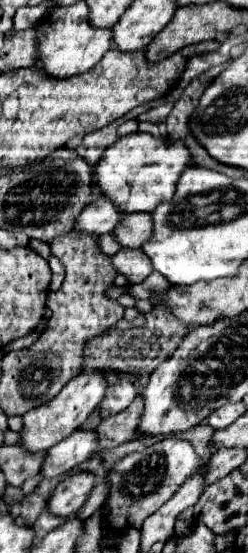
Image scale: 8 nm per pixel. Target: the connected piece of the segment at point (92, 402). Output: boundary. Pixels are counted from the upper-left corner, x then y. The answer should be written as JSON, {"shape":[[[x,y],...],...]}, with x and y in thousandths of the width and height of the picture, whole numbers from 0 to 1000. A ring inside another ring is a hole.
{"shape":[[[343,671],[294,682],[198,729],[173,729],[165,736],[141,736],[93,750],[77,808],[93,808],[117,819],[157,819],[254,797],[294,779],[310,779],[327,765],[359,754],[359,747],[407,729],[415,707],[423,707],[423,682],[399,671]]]}

